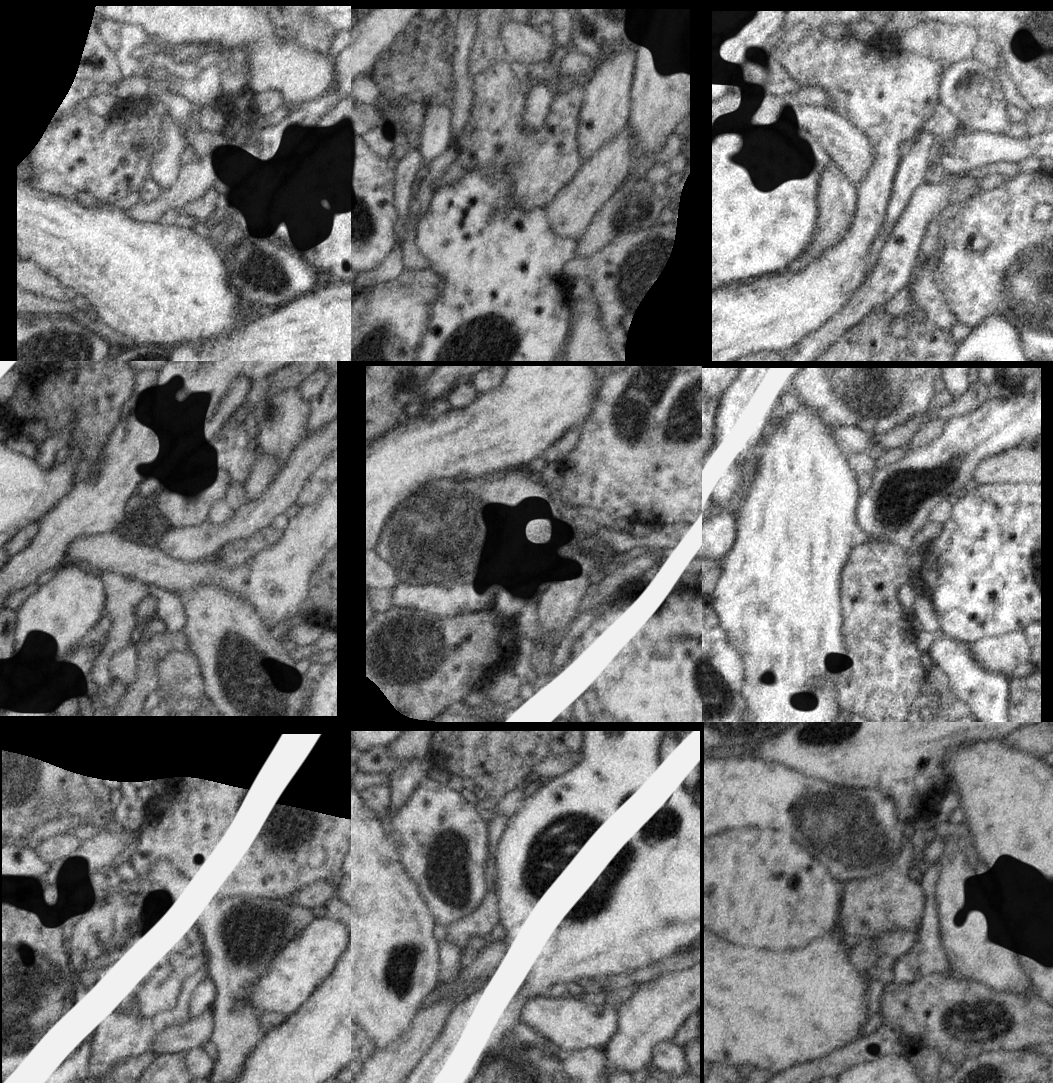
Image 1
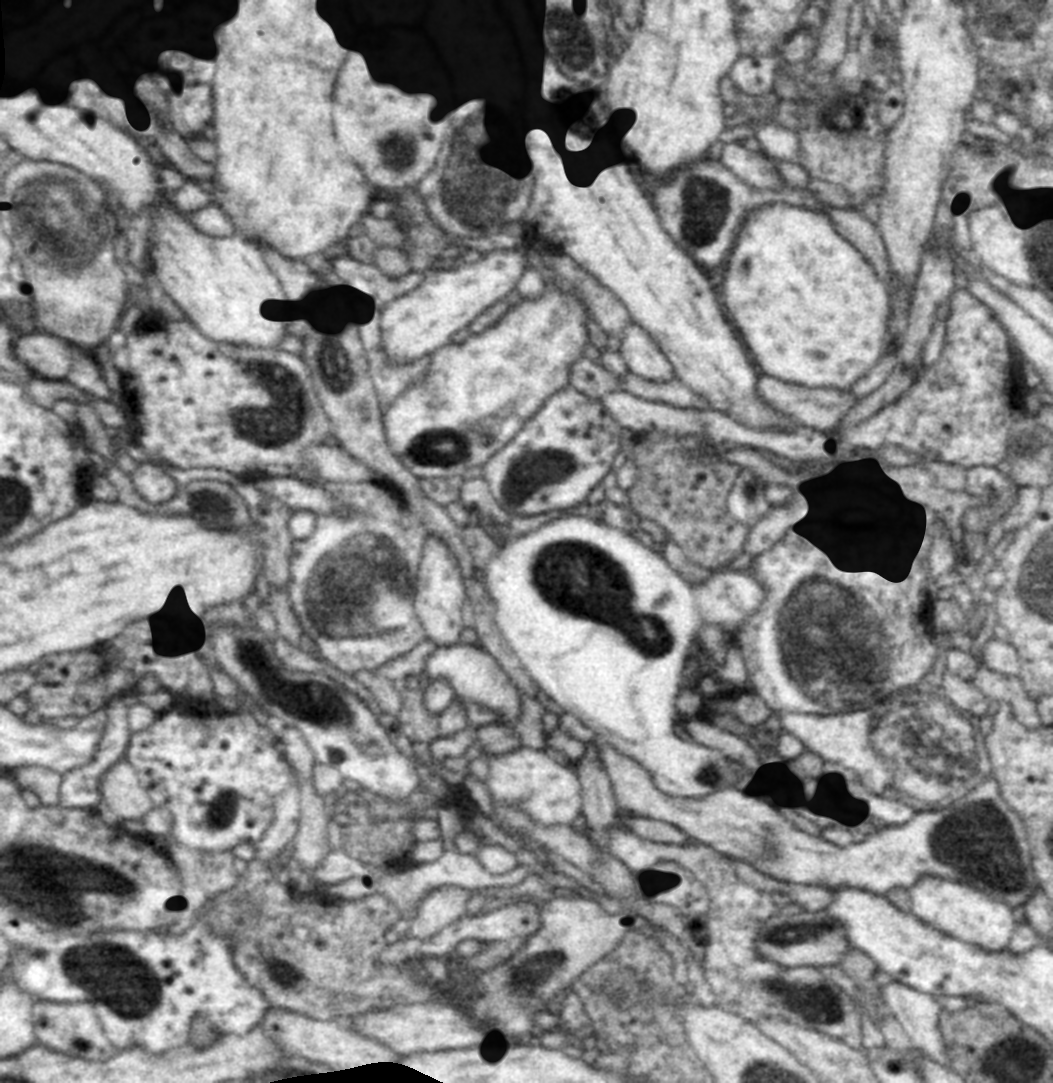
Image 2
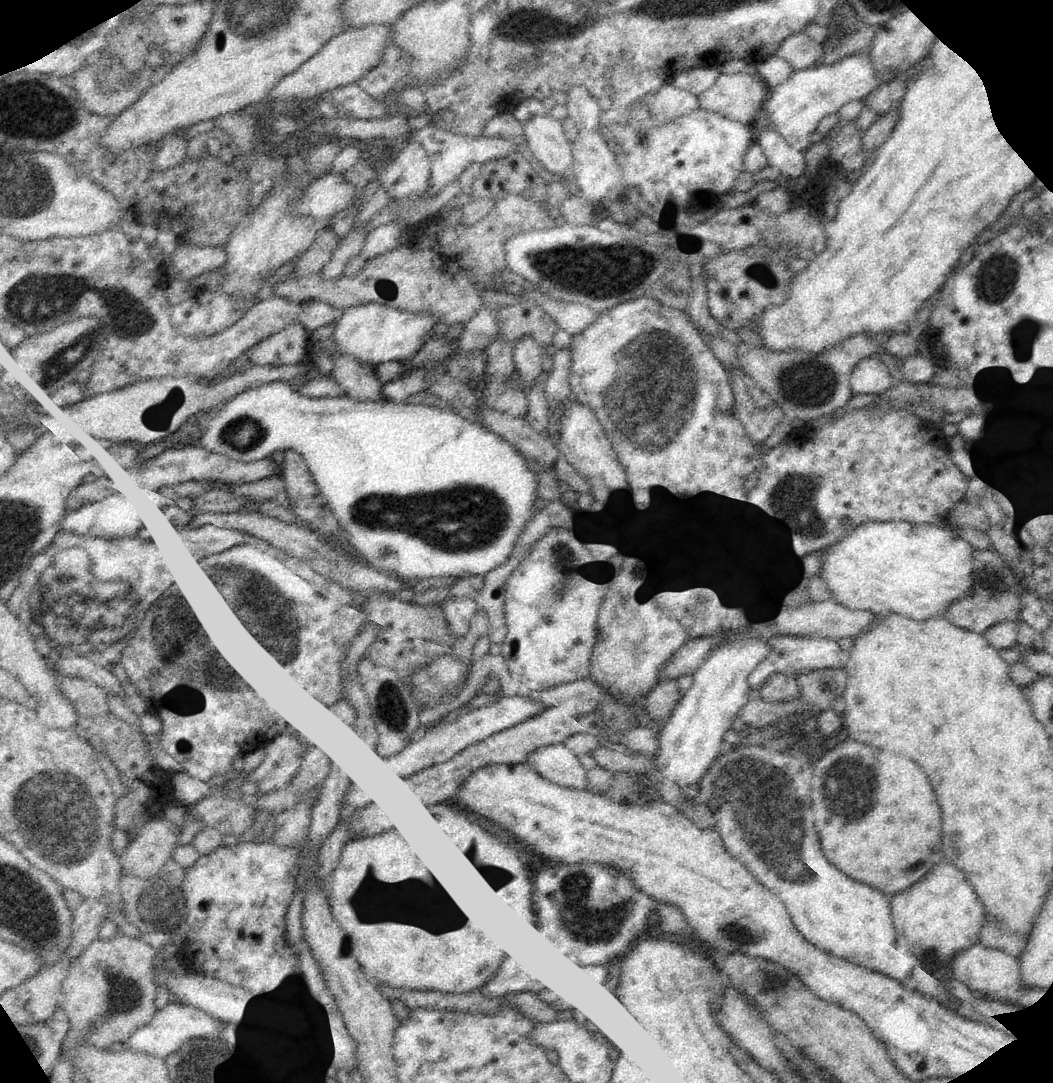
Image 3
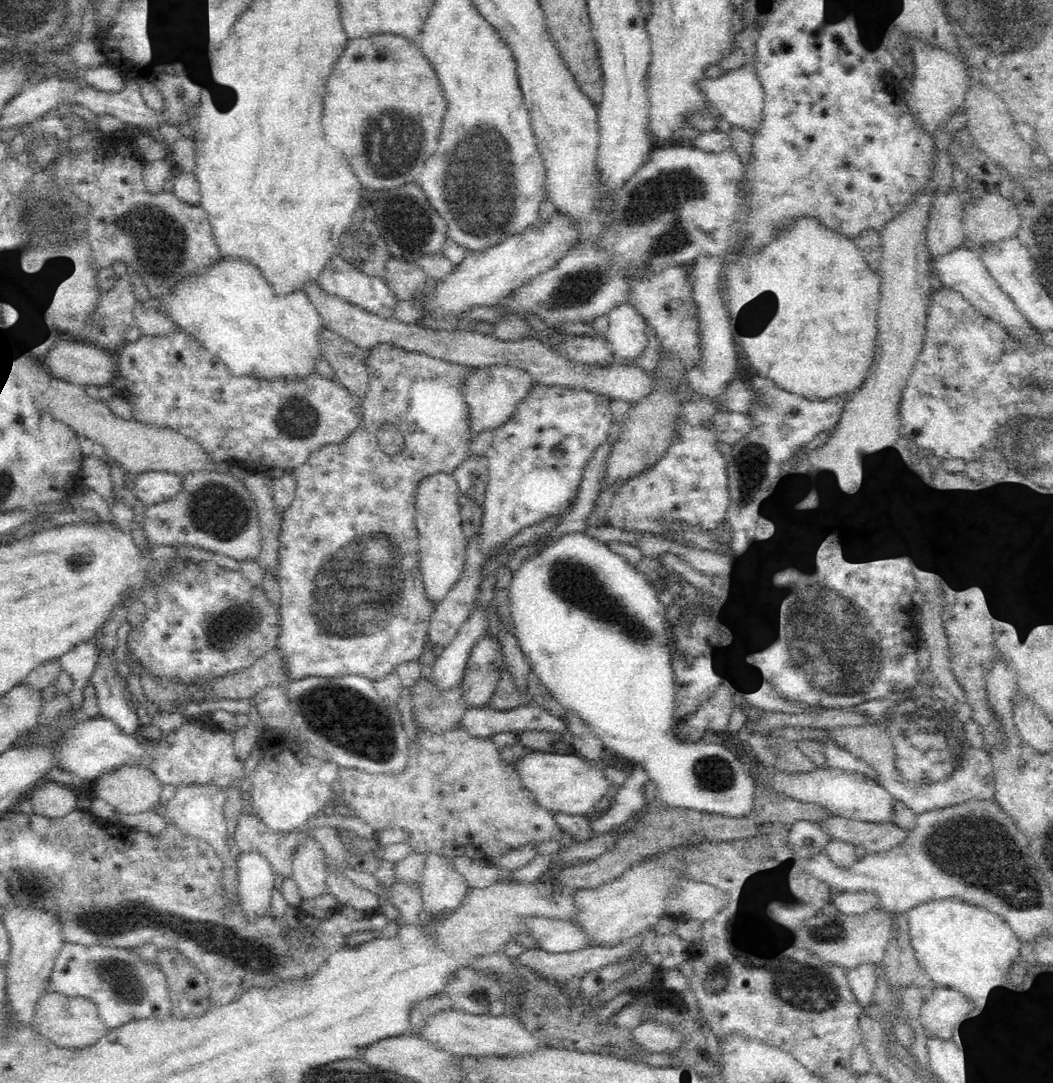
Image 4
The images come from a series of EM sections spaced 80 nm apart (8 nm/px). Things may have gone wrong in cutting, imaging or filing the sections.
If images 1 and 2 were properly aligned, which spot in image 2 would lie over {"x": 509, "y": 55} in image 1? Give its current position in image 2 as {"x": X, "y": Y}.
{"x": 414, "y": 917}

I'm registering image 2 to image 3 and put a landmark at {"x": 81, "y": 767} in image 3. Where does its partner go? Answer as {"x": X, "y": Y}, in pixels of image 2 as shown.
{"x": 1013, "y": 606}

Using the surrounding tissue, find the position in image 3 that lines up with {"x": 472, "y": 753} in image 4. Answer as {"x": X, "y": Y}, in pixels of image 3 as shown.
{"x": 464, "y": 313}

